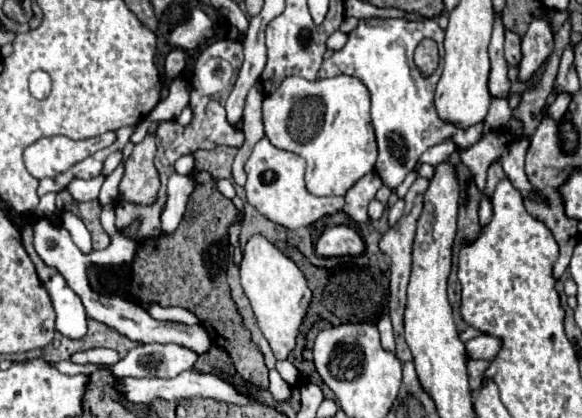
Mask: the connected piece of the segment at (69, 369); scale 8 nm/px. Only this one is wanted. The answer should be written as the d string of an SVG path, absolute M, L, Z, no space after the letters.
M63 360L63 362L55 362L51 364L53 368L57 368L59 372L63 374L91 374L95 372L99 366L93 366L93 364L87 364L87 366L81 366L81 364L75 364L71 360Z

